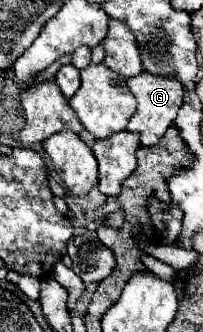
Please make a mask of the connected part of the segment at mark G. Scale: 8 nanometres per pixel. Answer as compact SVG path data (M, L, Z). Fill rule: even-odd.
M141 72L139 76L133 76L127 80L127 86L131 88L133 96L137 98L137 112L131 116L127 130L141 134L141 144L151 146L159 142L159 138L165 134L169 126L173 126L173 120L177 118L177 112L183 104L183 88L179 78L175 76L155 76L149 72Z

